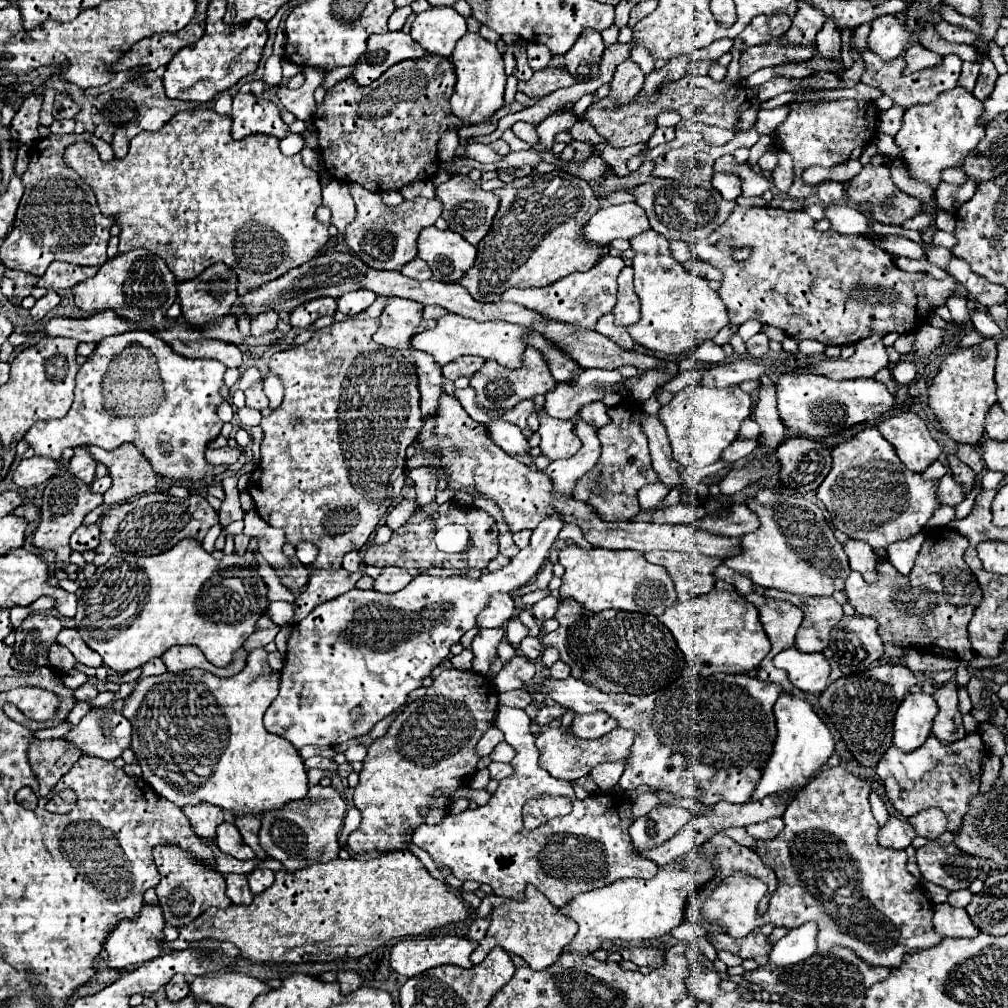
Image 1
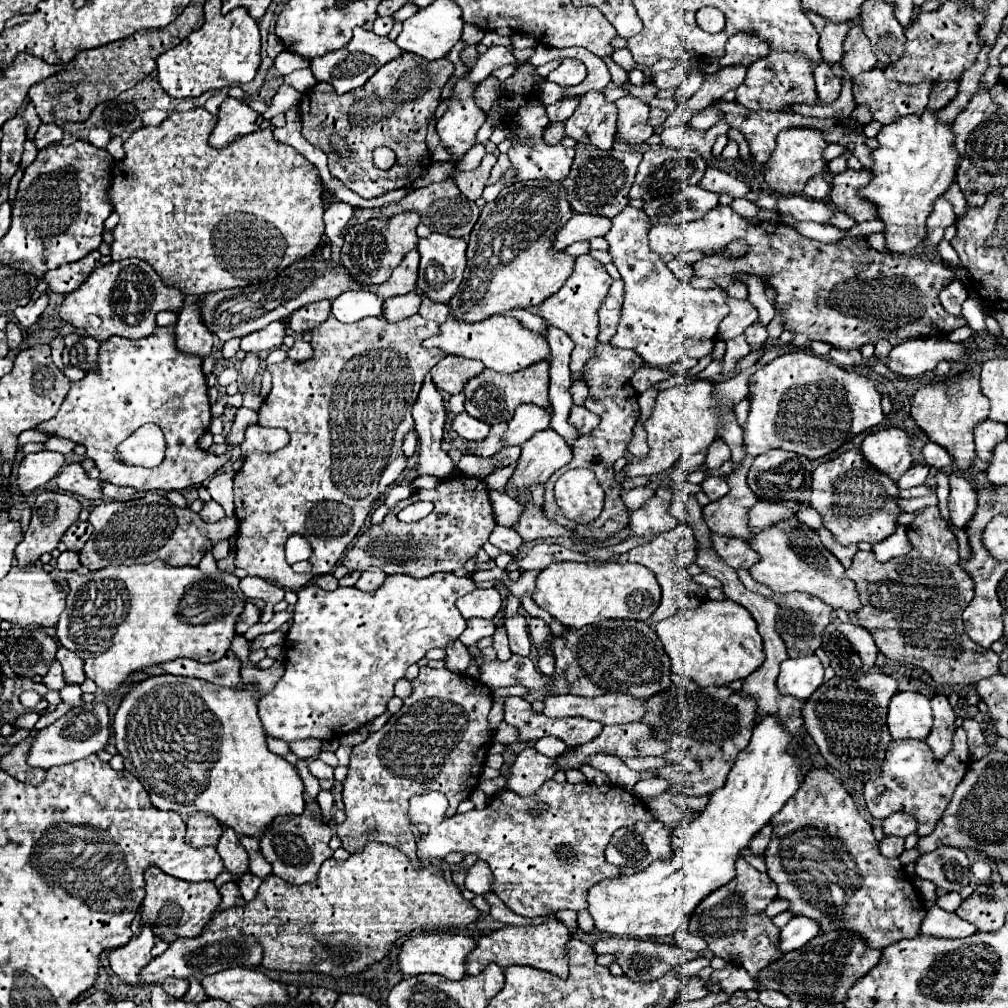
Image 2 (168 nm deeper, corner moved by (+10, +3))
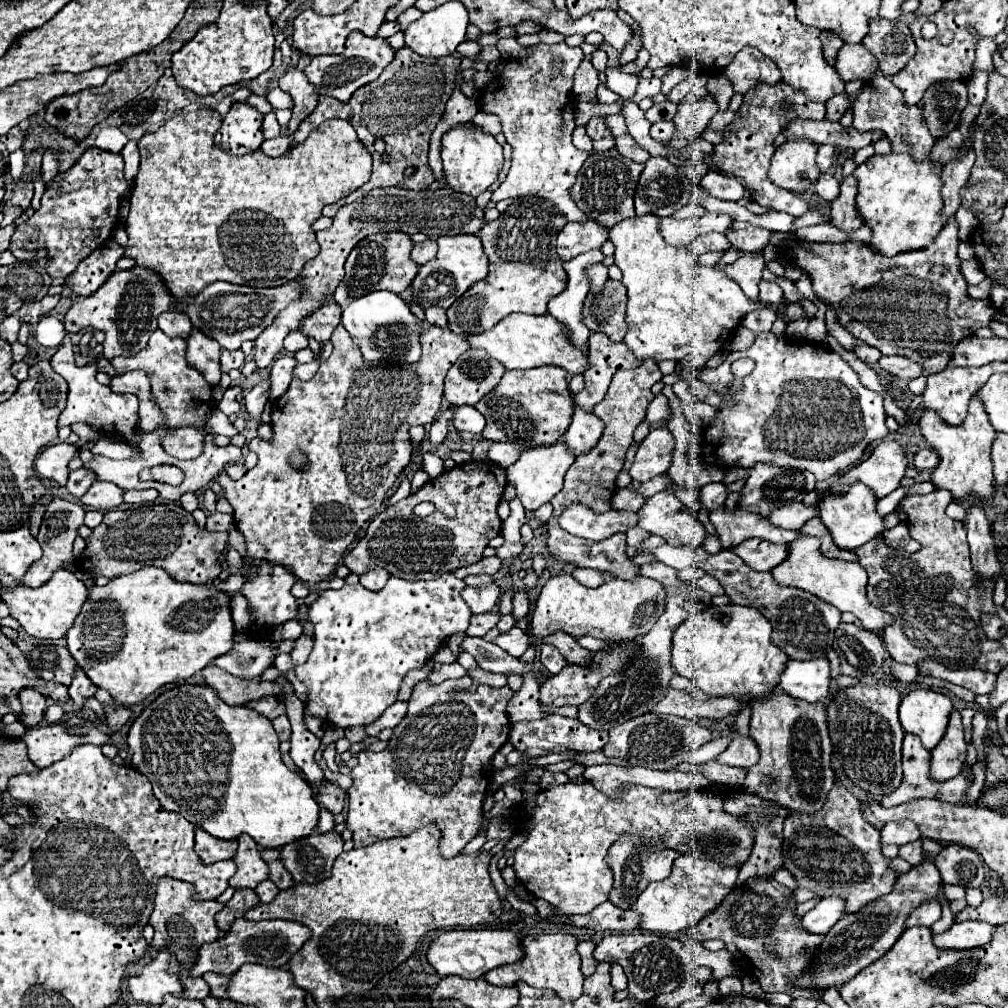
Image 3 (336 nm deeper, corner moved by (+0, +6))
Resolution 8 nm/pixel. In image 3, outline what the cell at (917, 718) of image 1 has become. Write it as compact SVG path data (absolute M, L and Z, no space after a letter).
M912 690L902 698L900 724L906 732L916 734L926 750L932 750L946 734L952 700L932 690Z

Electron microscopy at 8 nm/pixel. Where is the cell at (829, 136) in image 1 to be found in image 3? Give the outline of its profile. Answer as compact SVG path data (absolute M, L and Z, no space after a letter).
M788 140L778 146L768 168L770 182L788 192L806 192L820 176L816 150L818 146L810 140Z

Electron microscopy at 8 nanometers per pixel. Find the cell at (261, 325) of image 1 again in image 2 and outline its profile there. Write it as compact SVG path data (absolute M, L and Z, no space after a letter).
M272 321L268 327L242 337L240 349L242 351L256 351L256 353L272 351L272 349L276 349L282 343L284 335L286 335L284 321Z

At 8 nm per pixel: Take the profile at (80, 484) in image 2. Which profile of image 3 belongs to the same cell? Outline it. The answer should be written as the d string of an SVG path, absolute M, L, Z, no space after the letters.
M94 482L88 492L80 498L80 502L84 506L90 506L92 510L100 510L100 512L108 512L118 508L124 500L124 490L118 488L116 484L110 482Z

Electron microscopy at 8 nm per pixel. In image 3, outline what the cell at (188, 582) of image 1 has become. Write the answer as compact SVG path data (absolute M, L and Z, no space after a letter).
M146 566L134 574L118 576L106 586L94 586L84 602L74 626L70 628L66 642L68 650L86 672L86 676L112 694L114 702L124 708L144 702L158 688L174 682L186 682L214 658L226 654L232 648L234 624L228 608L230 596L212 590L210 586L196 586L190 582L172 580L162 568Z

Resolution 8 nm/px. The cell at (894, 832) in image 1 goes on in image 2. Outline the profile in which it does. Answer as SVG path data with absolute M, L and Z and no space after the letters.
M886 835L886 837L880 841L880 851L882 851L884 857L898 857L898 855L904 851L904 839L902 839L902 837Z

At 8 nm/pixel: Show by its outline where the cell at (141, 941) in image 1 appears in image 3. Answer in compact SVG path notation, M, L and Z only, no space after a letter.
M160 950L158 956L144 966L142 976L128 978L128 988L136 1002L160 1006L166 994L182 998L180 974L172 974L168 964L170 964L170 952Z

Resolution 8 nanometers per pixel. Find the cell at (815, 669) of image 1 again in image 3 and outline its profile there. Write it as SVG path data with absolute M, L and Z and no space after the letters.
M816 658L810 662L790 660L778 686L782 692L798 700L820 702L830 694L828 658Z

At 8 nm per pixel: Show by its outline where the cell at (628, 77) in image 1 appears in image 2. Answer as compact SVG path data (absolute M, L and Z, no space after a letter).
M588 91L582 95L574 115L564 121L564 131L578 143L612 149L616 135L616 105L606 101L602 91Z

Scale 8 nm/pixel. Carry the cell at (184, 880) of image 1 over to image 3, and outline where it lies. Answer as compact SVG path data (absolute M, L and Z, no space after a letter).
M160 878L156 886L156 902L154 902L154 912L150 916L150 924L154 928L154 940L150 948L154 952L166 948L172 952L180 964L180 970L190 970L194 964L194 958L198 954L198 948L206 942L214 942L220 938L220 930L216 926L214 914L220 912L224 904L218 900L208 900L208 902L196 902L192 898L192 884L174 880L174 878Z

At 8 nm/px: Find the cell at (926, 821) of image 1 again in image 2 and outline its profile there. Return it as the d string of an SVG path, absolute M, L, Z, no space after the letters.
M892 813L888 819L882 821L884 835L896 835L896 837L908 837L916 833L916 819L908 813Z

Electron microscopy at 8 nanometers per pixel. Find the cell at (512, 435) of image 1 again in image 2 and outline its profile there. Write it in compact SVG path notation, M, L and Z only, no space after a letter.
M462 411L462 413L458 413L458 415L454 417L452 429L454 429L460 437L470 439L470 441L482 441L482 439L486 439L488 433L490 433L490 425L488 425L488 423L470 417L466 411Z

